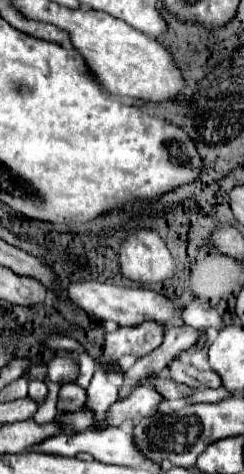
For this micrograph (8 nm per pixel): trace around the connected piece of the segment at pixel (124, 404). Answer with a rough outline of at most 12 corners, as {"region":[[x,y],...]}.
{"region":[[144,383],[108,411],[109,425],[150,417],[164,397]]}

